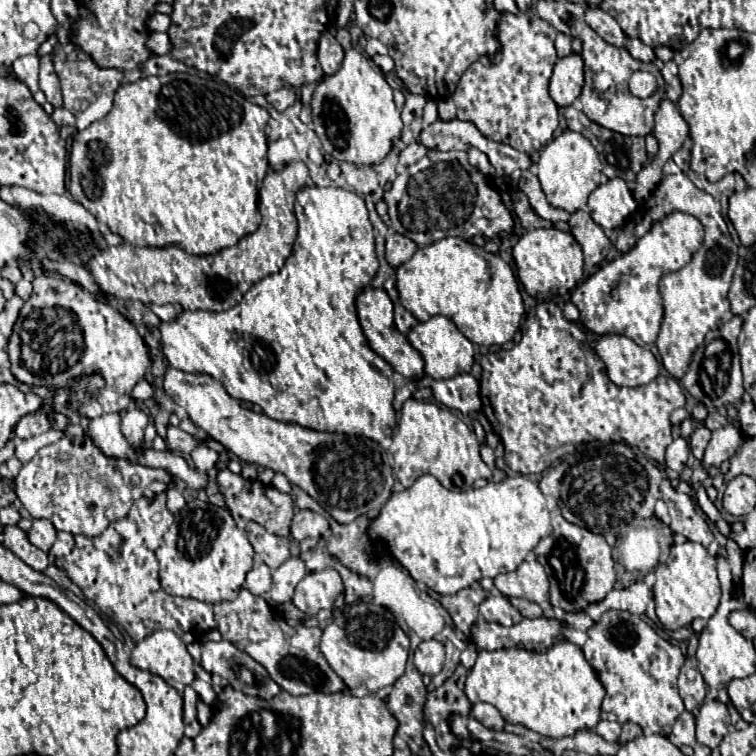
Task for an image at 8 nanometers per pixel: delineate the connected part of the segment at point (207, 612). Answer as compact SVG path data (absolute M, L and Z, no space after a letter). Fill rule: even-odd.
M165 493L137 499L131 505L131 515L111 523L111 527L97 537L75 535L73 551L53 561L59 569L65 569L67 577L91 603L103 613L111 613L135 641L159 629L171 629L179 635L184 631L205 636L216 628L212 604L161 591L155 549L161 545L165 531L173 523L173 515L167 511L165 503Z

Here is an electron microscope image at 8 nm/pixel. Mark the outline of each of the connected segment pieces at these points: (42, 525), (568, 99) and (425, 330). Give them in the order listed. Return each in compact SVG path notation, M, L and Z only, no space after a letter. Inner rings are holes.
M35 519L31 531L27 533L27 539L33 547L47 553L51 549L51 545L55 543L55 539L57 539L57 531L55 531L55 527L49 519Z
M577 53L563 57L557 61L551 81L549 81L549 97L557 107L571 105L583 87L583 61Z
M431 317L425 323L419 323L415 329L407 333L409 343L421 353L425 361L425 373L433 379L451 379L459 373L471 373L471 365L475 359L475 347L467 337L463 337L457 327L445 317Z

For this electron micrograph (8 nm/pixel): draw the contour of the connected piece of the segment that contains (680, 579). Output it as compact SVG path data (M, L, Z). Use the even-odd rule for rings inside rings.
M685 541L681 545L673 545L667 563L659 563L655 567L655 585L653 585L653 599L655 599L655 613L663 627L669 631L679 631L681 627L689 625L697 617L711 617L719 605L719 581L717 581L717 557L709 555L701 543Z

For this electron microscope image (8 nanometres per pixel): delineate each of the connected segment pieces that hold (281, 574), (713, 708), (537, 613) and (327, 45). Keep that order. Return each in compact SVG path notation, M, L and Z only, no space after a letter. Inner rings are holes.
M289 557L283 565L279 565L277 569L271 571L273 577L273 587L269 591L271 599L275 603L287 603L291 601L291 595L295 593L295 585L299 583L299 579L303 579L303 575L307 573L305 563L297 557Z
M705 701L699 707L699 715L697 715L697 743L715 749L721 739L727 735L729 731L729 711L727 705L719 703L719 701Z
M511 599L513 601L513 605L525 615L527 613L527 617L541 617L541 607L537 605L537 603L529 603L529 601L523 601L523 603L519 603L517 599Z
M323 33L317 43L317 61L325 75L333 75L343 61L343 47L335 41L333 35Z

